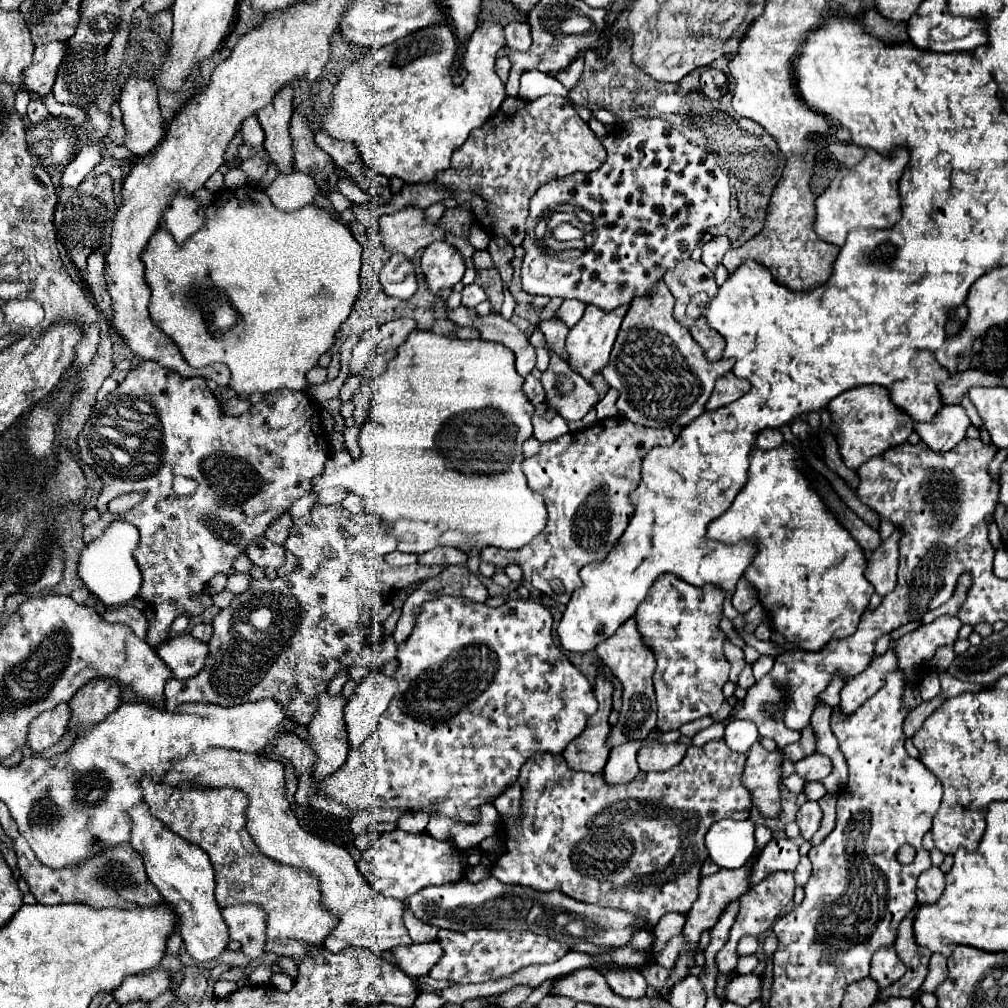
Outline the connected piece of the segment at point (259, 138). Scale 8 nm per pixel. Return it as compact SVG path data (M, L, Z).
M254 115L242 123L242 135L244 135L244 143L250 147L262 147L264 145L264 131L262 131L262 127Z

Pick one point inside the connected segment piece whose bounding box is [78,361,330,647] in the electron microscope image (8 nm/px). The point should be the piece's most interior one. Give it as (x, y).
(156, 425)

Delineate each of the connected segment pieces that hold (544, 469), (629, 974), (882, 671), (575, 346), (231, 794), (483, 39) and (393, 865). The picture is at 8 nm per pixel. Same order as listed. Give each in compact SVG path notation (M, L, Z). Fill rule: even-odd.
M620 415L620 419L604 419L602 425L594 425L582 433L566 433L554 441L542 443L538 455L524 459L522 469L528 477L528 485L542 493L548 509L548 527L516 551L504 551L486 547L482 561L506 567L518 563L528 581L540 593L552 597L558 603L568 603L572 593L580 587L580 569L588 563L608 557L620 535L626 531L632 519L632 503L628 495L640 485L640 463L644 455L656 445L672 445L674 433L668 427L650 429L634 425ZM582 505L582 519L578 511Z
M600 969L600 971L616 995L626 999L640 999L646 995L648 985L640 971L636 969L614 969L614 971Z
M888 649L884 655L876 657L866 671L856 675L854 679L848 679L848 683L840 691L840 703L838 703L842 715L844 717L850 715L852 711L856 711L856 707L866 703L880 687L884 687L886 675L896 667L898 667L896 655L892 649Z
M586 305L586 311L584 311L584 317L580 319L580 323L570 329L570 333L566 337L566 353L568 353L566 361L588 383L592 383L592 379L606 367L612 345L616 341L616 335L618 335L618 329L620 329L620 323L622 323L626 311L628 311L626 305L618 307L614 311L604 311L604 309Z
M142 779L144 803L150 813L160 819L176 835L200 845L212 861L215 871L215 899L220 908L236 903L256 903L268 913L266 937L272 941L300 939L320 945L336 927L338 919L320 907L318 879L310 873L280 865L262 855L246 831L248 797L236 789L190 787L182 791L168 783Z
M480 23L478 29L476 29L476 31L472 33L472 37L468 39L468 45L466 45L466 49L462 51L462 55L458 55L458 41L456 41L456 35L454 35L454 31L448 29L448 27L428 27L428 29L420 29L420 31L416 31L414 35L408 35L408 37L404 37L404 39L398 39L398 41L392 43L392 45L386 45L386 47L380 47L380 49L372 49L372 51L368 51L368 55L366 55L364 59L360 59L360 61L356 61L356 63L352 63L350 67L344 69L342 77L338 79L338 85L336 85L334 91L332 91L330 107L328 107L326 113L320 117L320 129L324 129L324 131L326 131L328 135L332 135L332 137L338 137L338 139L344 139L344 141L352 141L352 143L356 145L356 149L358 149L358 153L360 153L364 165L370 167L372 171L378 171L378 173L382 173L382 175L386 175L386 177L398 177L398 179L402 179L404 183L410 183L410 185L416 185L416 183L432 183L432 181L436 181L436 175L438 175L440 171L446 171L446 169L450 167L450 157L452 157L454 149L460 147L460 145L470 137L470 133L472 133L474 129L482 127L482 125L500 109L500 105L502 105L502 101L504 101L504 85L502 85L502 81L498 79L498 75L494 73L494 61L496 61L496 53L498 53L504 45L506 45L506 43L504 43L504 29L502 29L502 25L498 25L498 23ZM458 69L464 69L464 71L468 71L468 73L466 73L466 79L462 81L462 85L460 85L460 87L454 87L454 85L452 85L452 73L456 73Z
M400 829L378 835L358 861L358 871L376 891L402 901L428 885L446 885L462 879L466 867L466 851L460 851L452 841L436 841L428 833L406 833Z

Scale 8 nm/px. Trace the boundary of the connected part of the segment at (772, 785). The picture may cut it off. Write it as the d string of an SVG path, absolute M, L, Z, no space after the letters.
M756 741L748 751L744 785L752 795L752 803L766 817L776 817L780 811L780 793L778 793L780 779L782 779L782 753L766 751Z

